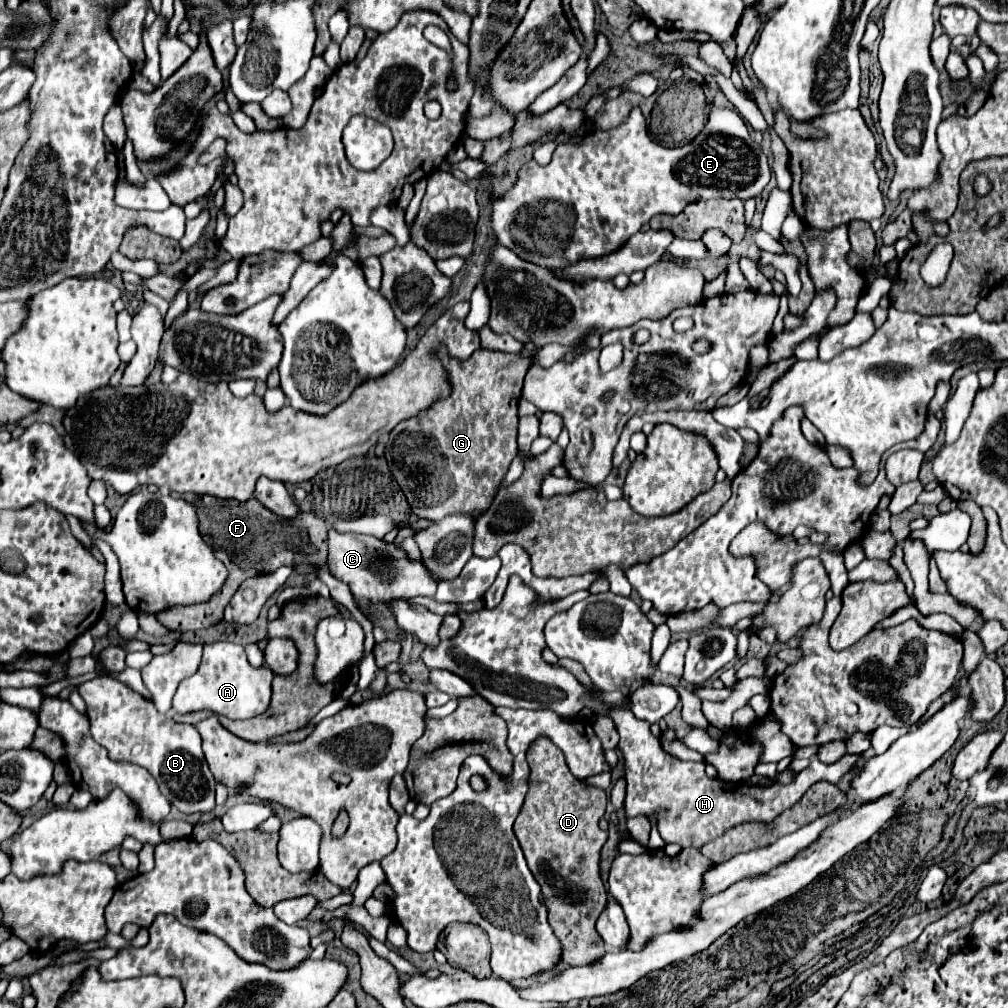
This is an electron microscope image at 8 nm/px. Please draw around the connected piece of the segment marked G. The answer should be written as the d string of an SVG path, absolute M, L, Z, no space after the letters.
M438 344L434 348L434 356L440 358L446 374L448 374L448 382L452 386L452 392L448 398L440 400L440 402L434 402L434 406L430 406L430 410L424 410L422 414L414 416L414 418L408 418L404 422L400 422L392 432L390 432L390 438L386 442L386 450L384 450L384 456L388 456L388 460L392 462L392 476L394 480L398 482L398 486L402 488L402 492L406 494L408 498L408 504L412 508L412 514L418 516L418 520L430 520L430 522L440 522L444 516L448 514L458 514L458 512L484 512L492 500L494 500L494 494L496 490L500 488L500 484L504 482L506 478L506 472L508 472L508 466L512 462L512 458L516 456L516 428L518 428L518 398L520 398L520 392L522 392L522 380L524 380L524 374L530 366L530 360L524 356L518 356L518 354L504 354L504 352L492 352L492 350L476 350L468 360L456 360L456 358L450 358L446 354L446 348L442 344Z

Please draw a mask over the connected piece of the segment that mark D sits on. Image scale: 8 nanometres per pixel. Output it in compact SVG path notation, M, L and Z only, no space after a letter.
M538 738L530 746L528 766L530 766L530 790L522 806L522 812L514 822L514 832L524 850L528 868L542 888L542 900L546 902L548 908L550 926L562 946L562 962L570 966L584 966L604 954L604 942L596 932L596 918L604 910L608 898L598 868L600 850L608 838L608 831L600 830L598 826L608 804L606 792L576 780L566 766L564 754L548 738Z

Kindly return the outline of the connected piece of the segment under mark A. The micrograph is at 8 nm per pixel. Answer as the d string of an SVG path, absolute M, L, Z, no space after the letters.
M214 642L204 646L202 664L198 672L184 682L180 682L172 710L178 714L212 710L218 716L226 716L230 720L248 720L260 716L270 706L272 696L272 670L260 666L252 668L246 660L244 646L232 642Z

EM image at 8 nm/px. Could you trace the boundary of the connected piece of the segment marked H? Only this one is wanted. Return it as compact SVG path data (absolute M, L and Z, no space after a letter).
M600 692L600 696L598 696L598 702L608 706L606 716L614 722L614 726L618 726L618 734L620 734L618 752L624 758L624 780L626 780L626 804L624 804L624 810L626 810L628 818L634 818L634 816L650 818L650 814L654 814L654 812L662 814L662 816L656 816L654 826L658 828L658 832L660 832L660 836L662 836L662 840L666 844L674 842L674 844L680 844L682 848L700 848L700 846L708 844L710 840L722 836L732 826L738 826L738 824L744 824L744 822L754 822L754 820L772 822L778 814L782 814L784 810L794 806L812 784L816 784L820 780L836 784L846 772L852 770L852 766L858 760L858 756L854 756L854 754L846 754L846 756L842 756L838 762L834 762L830 766L822 764L820 760L812 760L788 784L776 782L772 786L748 786L748 784L728 784L728 782L722 782L722 780L710 780L706 776L706 772L704 772L702 762L682 762L682 760L670 756L668 752L664 752L660 742L658 742L658 738L652 736L650 724L644 722L644 720L634 718L630 708L624 704L624 700L626 698L620 692Z

